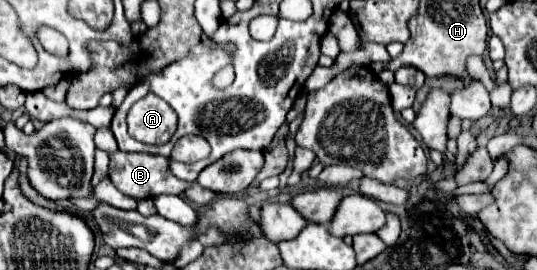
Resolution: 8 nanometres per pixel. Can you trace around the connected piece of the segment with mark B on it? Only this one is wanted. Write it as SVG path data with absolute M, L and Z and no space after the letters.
M124 151L110 153L110 179L116 185L116 189L134 199L150 199L162 193L180 195L190 187L190 183L184 183L182 179L170 175L170 159L150 153L124 153Z

